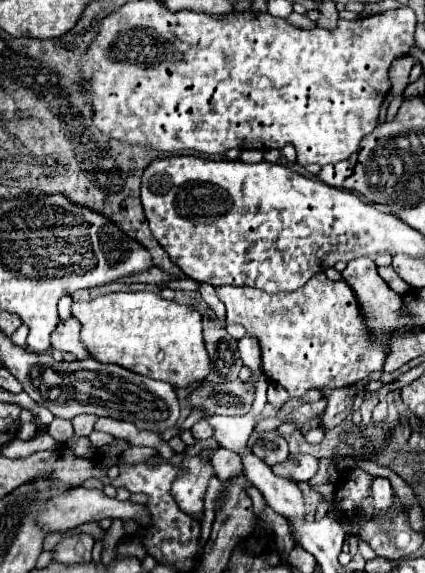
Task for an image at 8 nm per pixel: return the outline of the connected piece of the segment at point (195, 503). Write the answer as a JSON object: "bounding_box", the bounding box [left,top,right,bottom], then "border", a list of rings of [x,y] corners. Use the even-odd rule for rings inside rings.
{"bounding_box":[172,456,214,518],"border":[[[198,456],[186,458],[182,462],[182,466],[186,468],[186,476],[178,478],[172,484],[174,500],[178,502],[180,510],[184,510],[186,514],[190,514],[194,518],[202,518],[206,486],[208,486],[208,480],[214,476],[212,466],[204,464]]]}

